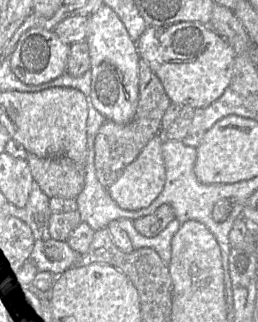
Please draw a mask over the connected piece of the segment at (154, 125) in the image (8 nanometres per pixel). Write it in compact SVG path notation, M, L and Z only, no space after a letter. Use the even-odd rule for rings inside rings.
M139 60L139 97L134 118L126 124L107 119L99 128L94 142L95 174L101 185L109 187L117 181L125 168L140 154L146 144L161 131L162 118L171 104L165 89L147 61Z

